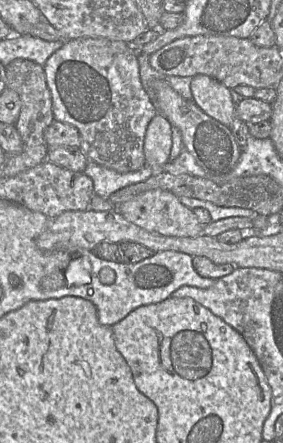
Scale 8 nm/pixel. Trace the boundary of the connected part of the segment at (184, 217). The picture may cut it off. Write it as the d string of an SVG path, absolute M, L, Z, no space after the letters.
M166 190L146 191L115 206L116 210L129 222L163 236L196 237L202 234L204 228L193 210L182 204L178 196Z

